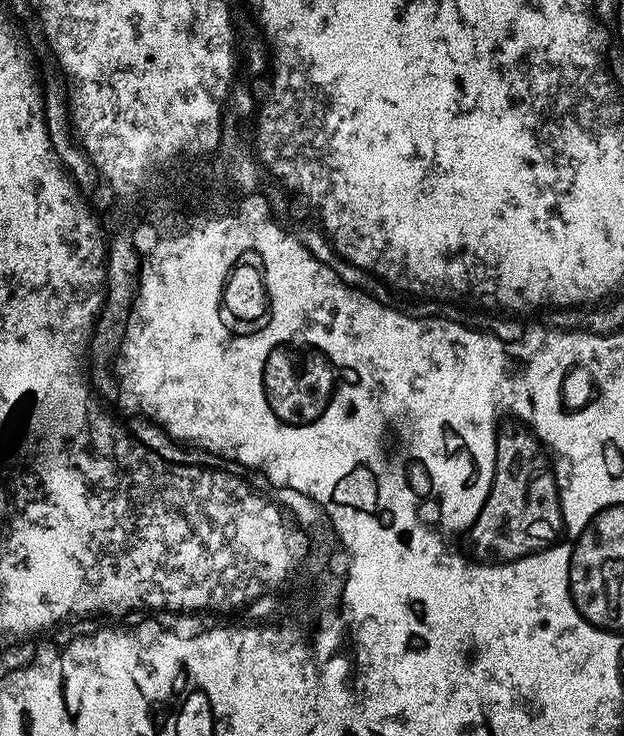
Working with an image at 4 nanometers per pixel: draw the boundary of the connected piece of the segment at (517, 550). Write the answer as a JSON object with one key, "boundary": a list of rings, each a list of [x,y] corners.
{"boundary":[[[511,407],[500,408],[492,423],[492,477],[488,480],[484,500],[480,500],[480,508],[476,508],[476,516],[453,530],[439,503],[430,496],[425,494],[418,502],[416,516],[420,524],[430,529],[447,548],[454,544],[456,560],[464,560],[464,564],[472,564],[472,568],[509,568],[523,560],[544,556],[544,552],[556,552],[560,544],[568,544],[568,515],[564,513],[564,488],[560,488],[560,460],[556,460],[556,448],[540,436],[532,420],[520,416],[520,412],[512,412]]]}

